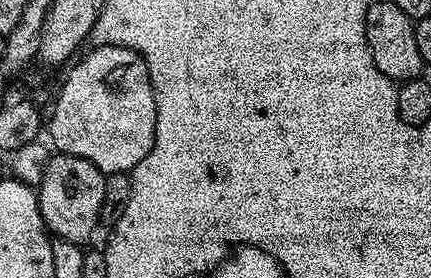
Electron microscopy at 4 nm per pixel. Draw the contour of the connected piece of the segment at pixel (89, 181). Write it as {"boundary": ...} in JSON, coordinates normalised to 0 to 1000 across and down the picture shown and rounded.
{"boundary":[[[118,558],[102,640],[84,665],[97,795],[132,860],[197,881],[237,791],[246,633],[213,583],[174,561]]]}

